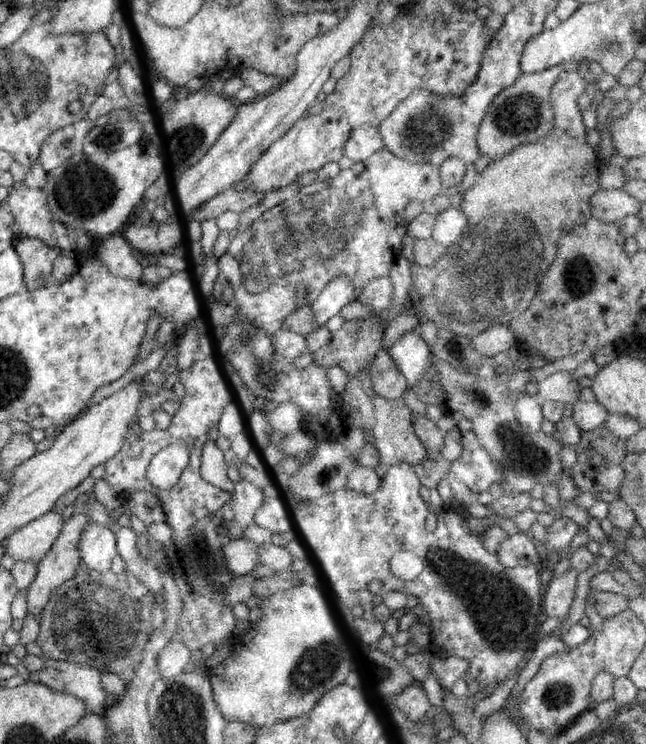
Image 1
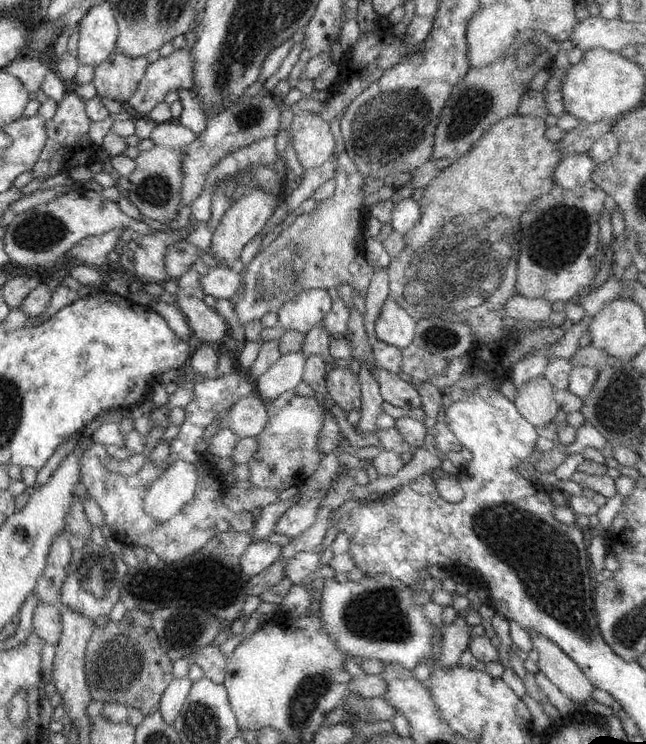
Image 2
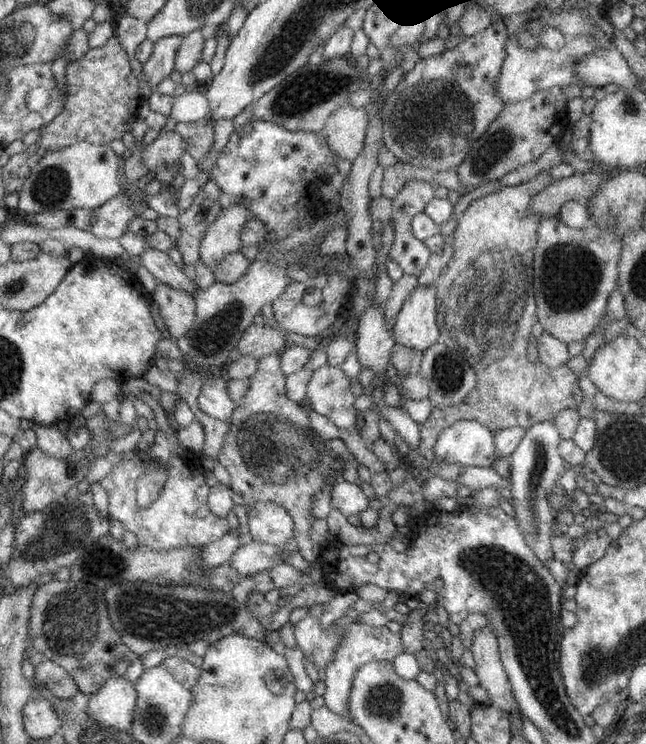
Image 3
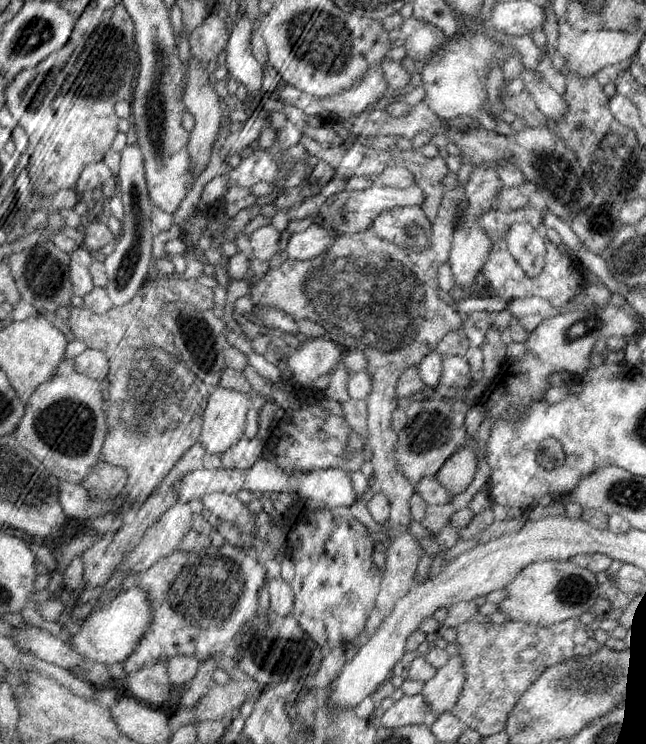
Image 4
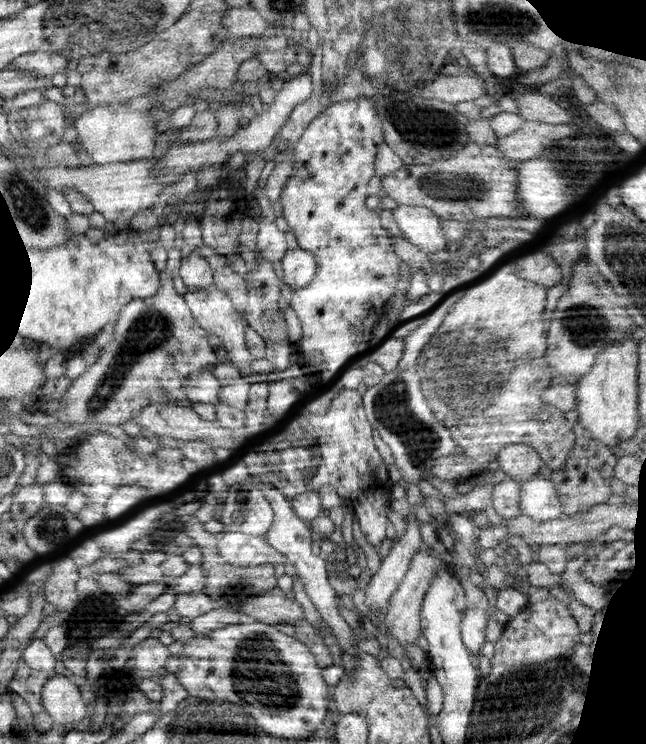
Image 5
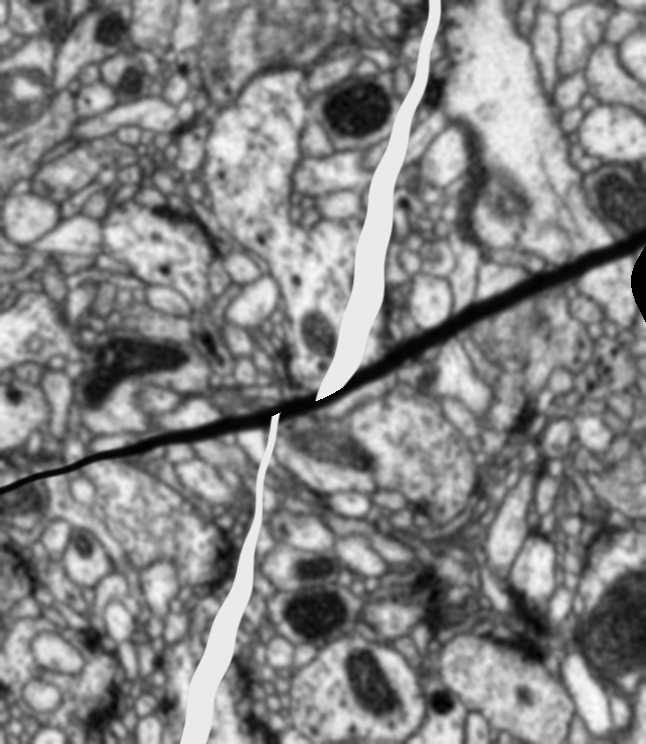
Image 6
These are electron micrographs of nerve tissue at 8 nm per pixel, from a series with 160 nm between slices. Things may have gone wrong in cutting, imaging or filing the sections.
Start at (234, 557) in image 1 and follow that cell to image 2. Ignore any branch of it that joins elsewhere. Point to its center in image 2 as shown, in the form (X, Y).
(261, 555)

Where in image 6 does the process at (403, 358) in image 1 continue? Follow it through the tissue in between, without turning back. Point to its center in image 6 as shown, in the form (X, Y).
(430, 304)

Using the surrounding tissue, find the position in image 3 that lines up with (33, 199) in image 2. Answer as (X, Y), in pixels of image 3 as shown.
(62, 151)

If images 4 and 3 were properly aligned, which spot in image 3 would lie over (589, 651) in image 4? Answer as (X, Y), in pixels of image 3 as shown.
(24, 127)

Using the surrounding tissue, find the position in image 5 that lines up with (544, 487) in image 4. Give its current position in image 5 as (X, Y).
(125, 245)

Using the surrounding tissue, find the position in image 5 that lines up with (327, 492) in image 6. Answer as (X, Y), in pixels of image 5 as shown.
(286, 493)

